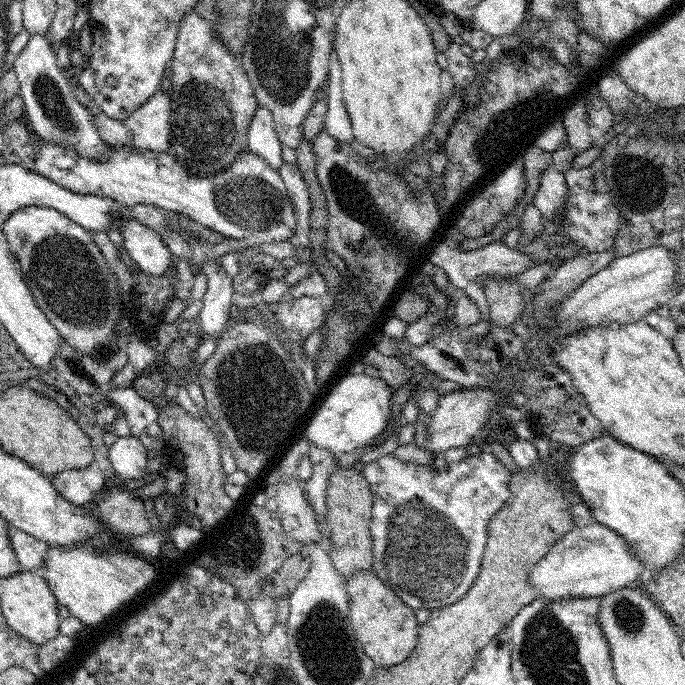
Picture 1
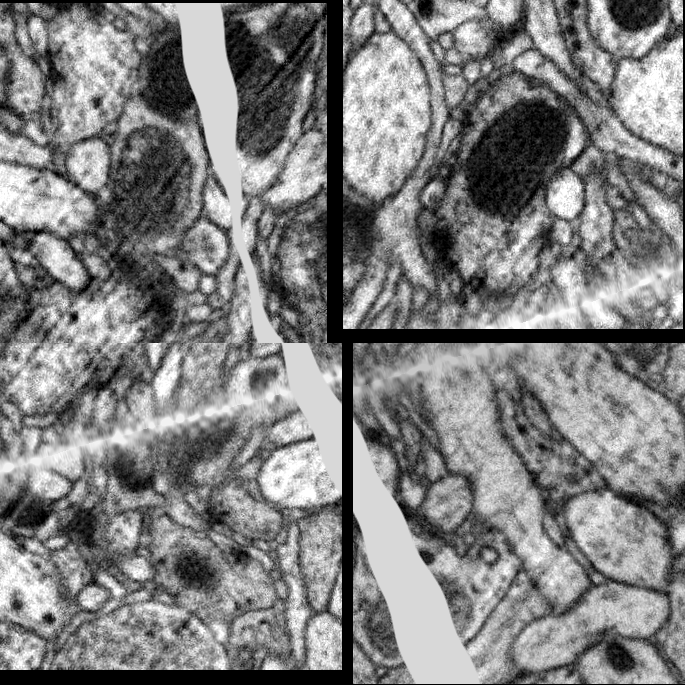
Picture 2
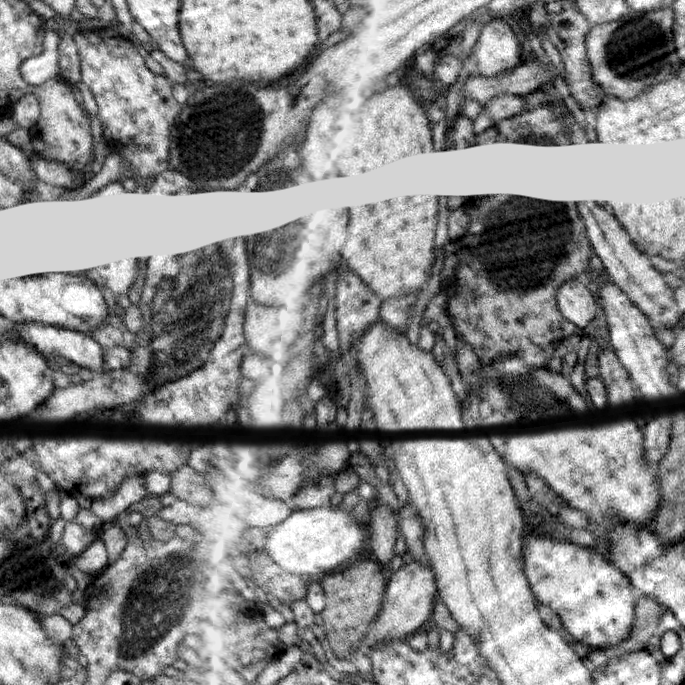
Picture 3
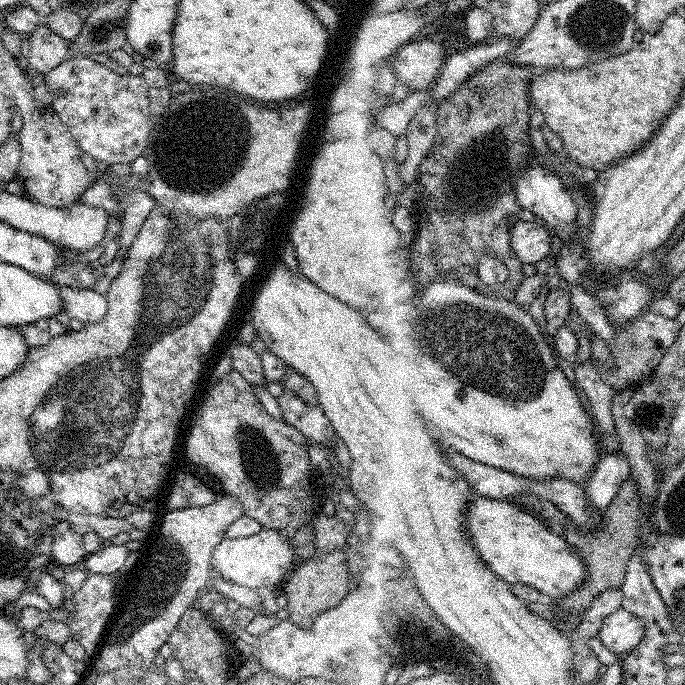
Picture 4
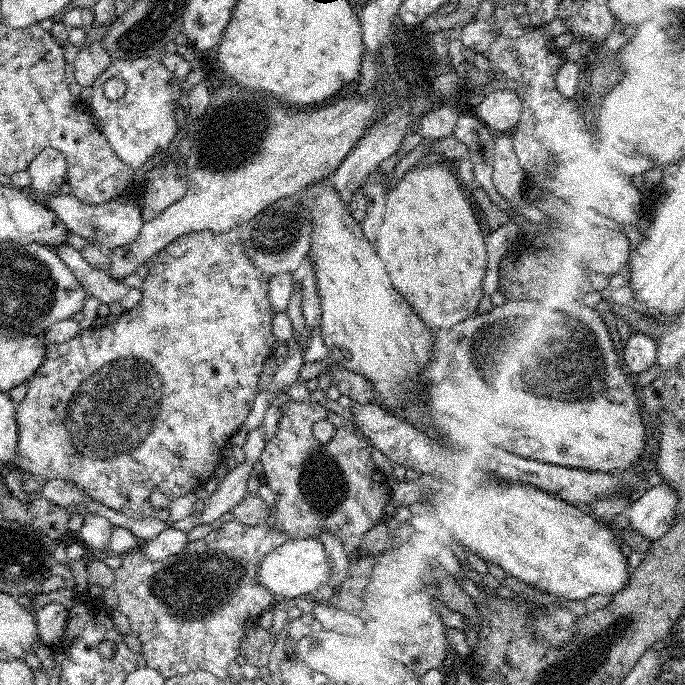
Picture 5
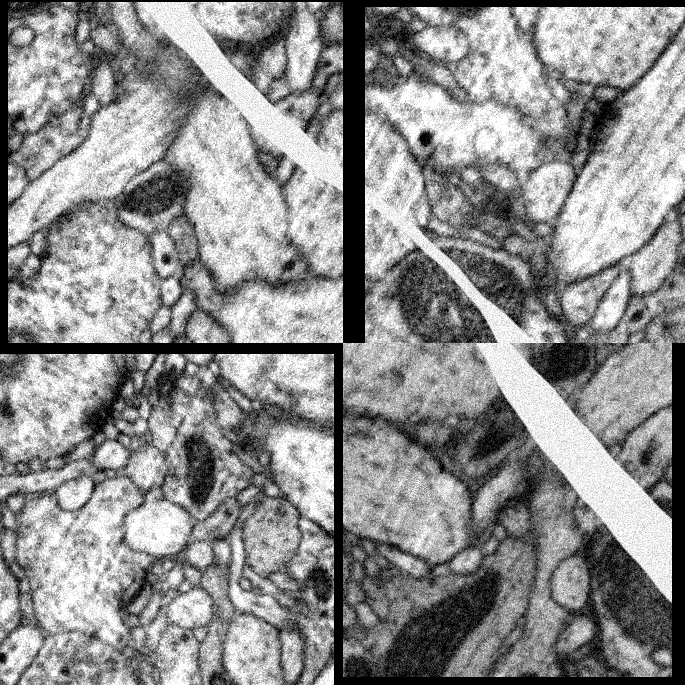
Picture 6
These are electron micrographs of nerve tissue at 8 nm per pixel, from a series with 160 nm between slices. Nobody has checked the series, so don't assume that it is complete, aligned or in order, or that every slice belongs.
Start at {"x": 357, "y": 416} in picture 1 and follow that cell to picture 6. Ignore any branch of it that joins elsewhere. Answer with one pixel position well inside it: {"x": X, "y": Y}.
{"x": 162, "y": 529}

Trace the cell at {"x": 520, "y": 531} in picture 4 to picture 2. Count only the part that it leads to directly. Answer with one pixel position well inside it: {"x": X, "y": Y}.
{"x": 623, "y": 540}

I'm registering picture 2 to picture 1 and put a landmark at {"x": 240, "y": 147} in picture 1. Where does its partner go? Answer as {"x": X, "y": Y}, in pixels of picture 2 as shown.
{"x": 195, "y": 191}

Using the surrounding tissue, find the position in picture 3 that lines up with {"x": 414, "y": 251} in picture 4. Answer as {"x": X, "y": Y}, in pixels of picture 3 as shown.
{"x": 463, "y": 286}

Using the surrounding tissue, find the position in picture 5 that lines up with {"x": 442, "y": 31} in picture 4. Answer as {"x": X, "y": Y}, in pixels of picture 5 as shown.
{"x": 532, "y": 63}

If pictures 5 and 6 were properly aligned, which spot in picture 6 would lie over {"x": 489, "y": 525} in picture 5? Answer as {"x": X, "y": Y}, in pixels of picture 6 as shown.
{"x": 355, "y": 488}

